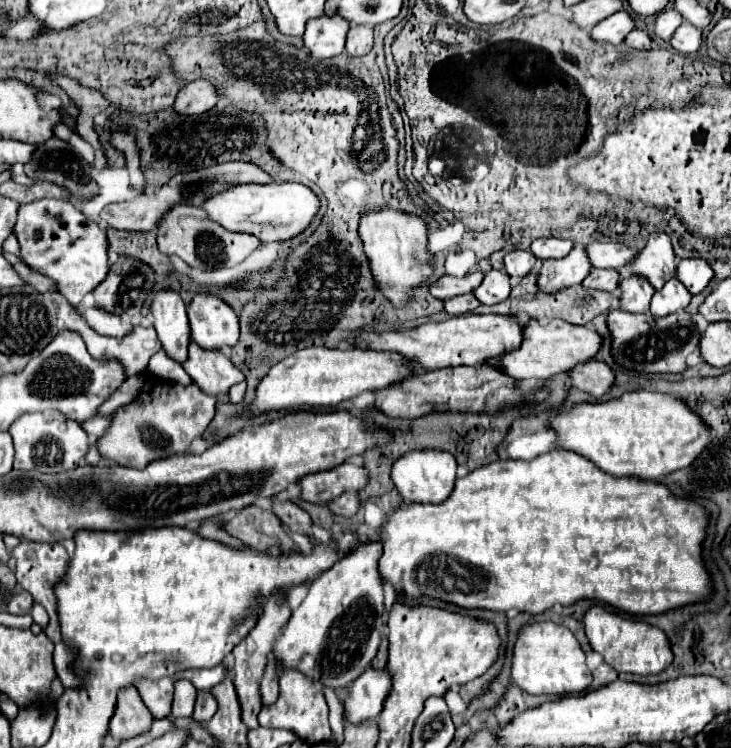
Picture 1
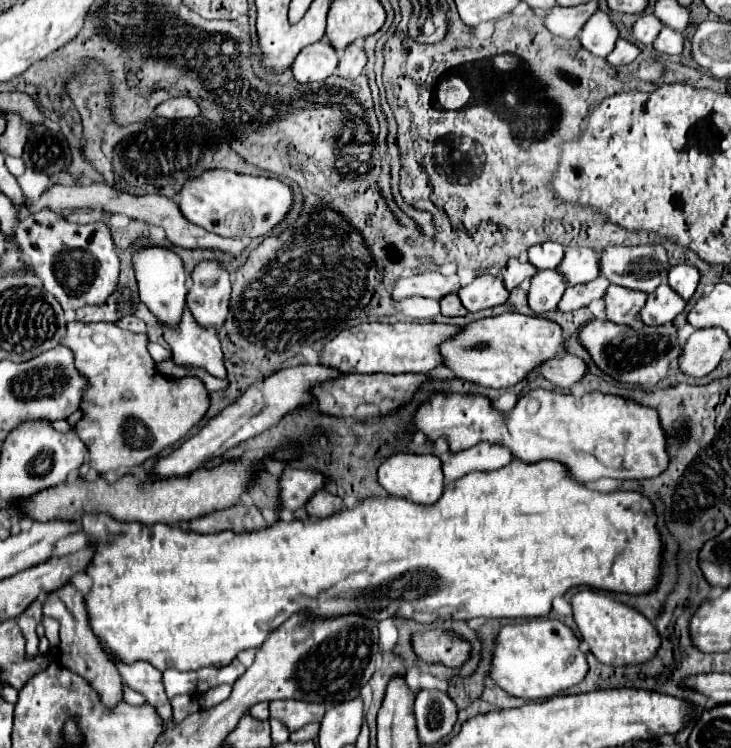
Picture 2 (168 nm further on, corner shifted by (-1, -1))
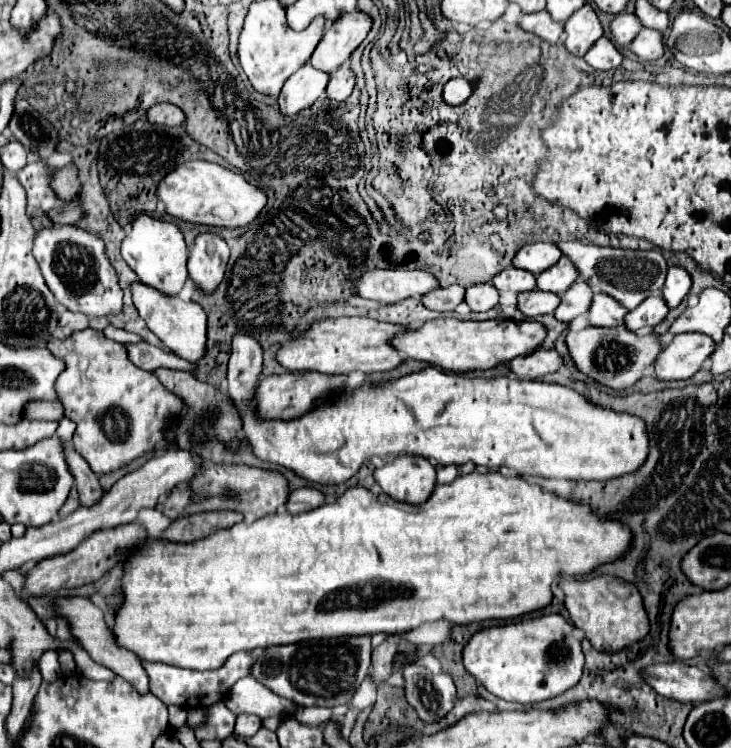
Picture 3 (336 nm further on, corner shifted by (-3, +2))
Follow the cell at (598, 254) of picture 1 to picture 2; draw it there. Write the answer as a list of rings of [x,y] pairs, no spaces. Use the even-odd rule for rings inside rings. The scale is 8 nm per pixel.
[[[588,247],[566,249],[564,259],[558,265],[558,271],[564,277],[566,285],[588,283],[588,281],[596,279],[600,275],[596,269],[596,251],[588,249]]]

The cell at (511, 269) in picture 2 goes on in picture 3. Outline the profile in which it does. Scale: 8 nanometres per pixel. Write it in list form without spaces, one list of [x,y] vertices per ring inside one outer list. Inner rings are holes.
[[[508,266],[506,270],[498,272],[492,280],[492,284],[504,292],[504,290],[512,290],[512,292],[526,292],[526,290],[534,290],[536,284],[534,284],[536,276],[532,272],[526,272],[522,268],[514,268],[514,266]]]

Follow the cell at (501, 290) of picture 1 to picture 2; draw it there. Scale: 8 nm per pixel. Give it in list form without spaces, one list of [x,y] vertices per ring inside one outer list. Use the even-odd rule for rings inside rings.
[[[480,275],[470,285],[458,291],[462,305],[468,311],[482,311],[496,305],[504,305],[508,299],[508,291],[500,277],[494,275]]]

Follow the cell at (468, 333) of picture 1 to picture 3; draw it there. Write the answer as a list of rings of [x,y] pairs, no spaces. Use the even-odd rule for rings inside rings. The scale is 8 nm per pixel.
[[[326,318],[320,322],[314,322],[306,334],[302,334],[300,338],[292,338],[290,344],[282,344],[282,348],[278,350],[276,360],[288,368],[288,370],[316,370],[316,372],[324,372],[324,374],[350,374],[350,372],[388,372],[398,368],[404,362],[402,352],[398,352],[392,344],[390,338],[394,338],[396,334],[406,332],[410,326],[400,326],[400,324],[390,324],[390,322],[378,322],[372,318]]]

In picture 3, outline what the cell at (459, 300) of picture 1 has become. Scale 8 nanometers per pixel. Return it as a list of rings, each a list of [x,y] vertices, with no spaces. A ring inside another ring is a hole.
[[[462,286],[436,288],[434,292],[428,292],[422,296],[422,304],[430,310],[436,310],[436,312],[454,312],[462,300],[464,300]]]

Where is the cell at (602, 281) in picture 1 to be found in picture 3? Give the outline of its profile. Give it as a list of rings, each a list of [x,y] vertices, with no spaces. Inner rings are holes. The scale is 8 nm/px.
[[[574,282],[564,294],[562,294],[562,302],[556,308],[554,316],[562,322],[570,322],[574,320],[578,314],[586,312],[590,308],[590,300],[592,300],[592,288],[586,282]]]

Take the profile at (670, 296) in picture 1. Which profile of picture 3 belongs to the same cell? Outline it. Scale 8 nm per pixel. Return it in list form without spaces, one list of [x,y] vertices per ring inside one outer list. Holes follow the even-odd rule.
[[[648,296],[640,306],[636,306],[634,310],[630,310],[626,314],[624,324],[632,332],[646,330],[646,328],[660,324],[668,312],[670,312],[670,308],[668,308],[666,300],[662,300],[662,296]]]

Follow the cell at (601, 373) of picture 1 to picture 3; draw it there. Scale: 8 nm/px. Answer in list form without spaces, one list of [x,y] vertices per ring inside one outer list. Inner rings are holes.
[[[536,350],[528,356],[518,356],[510,362],[510,370],[514,374],[524,374],[532,380],[558,372],[562,366],[564,366],[564,358],[556,350]]]

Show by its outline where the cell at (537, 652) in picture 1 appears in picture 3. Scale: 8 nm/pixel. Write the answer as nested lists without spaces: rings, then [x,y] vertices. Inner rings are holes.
[[[560,614],[522,618],[504,626],[486,628],[466,644],[464,666],[488,692],[502,700],[522,704],[548,700],[576,686],[582,676],[584,654],[572,630],[574,626]]]

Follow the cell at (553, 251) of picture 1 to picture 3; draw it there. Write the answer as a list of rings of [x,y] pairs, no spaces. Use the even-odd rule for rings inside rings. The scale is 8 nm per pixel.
[[[532,242],[518,250],[518,254],[514,256],[514,266],[534,272],[538,276],[540,272],[544,272],[544,268],[552,268],[560,260],[560,256],[562,252],[556,244]]]

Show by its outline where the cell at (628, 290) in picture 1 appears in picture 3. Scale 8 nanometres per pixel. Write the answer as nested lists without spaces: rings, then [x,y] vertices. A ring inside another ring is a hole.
[[[596,292],[592,306],[590,306],[588,322],[590,326],[606,326],[606,328],[622,326],[626,312],[628,310],[622,308],[618,300],[610,300],[610,296],[606,296],[604,292]]]

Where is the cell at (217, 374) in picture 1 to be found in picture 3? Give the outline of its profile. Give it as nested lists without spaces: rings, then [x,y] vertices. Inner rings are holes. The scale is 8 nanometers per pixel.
[[[142,282],[132,284],[132,300],[140,316],[148,324],[148,328],[166,344],[166,348],[170,348],[174,354],[190,362],[202,360],[202,356],[206,354],[206,340],[208,340],[208,316],[200,304],[184,302],[178,296],[164,296],[162,292]]]

